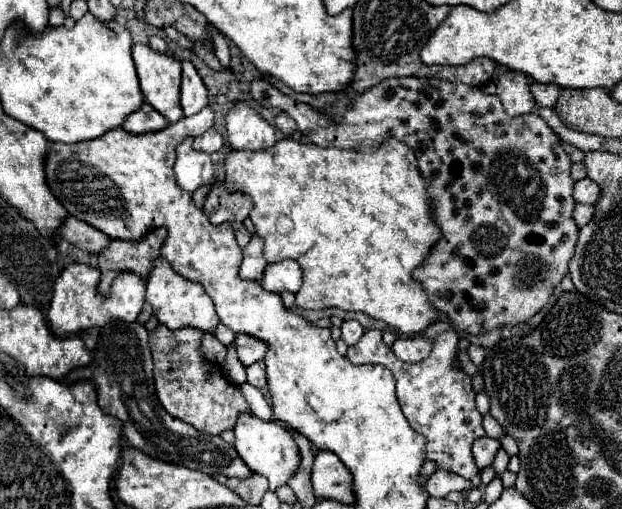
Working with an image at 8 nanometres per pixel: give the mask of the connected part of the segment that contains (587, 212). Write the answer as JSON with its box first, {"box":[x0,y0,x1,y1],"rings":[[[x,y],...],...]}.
{"box":[573,204,595,228],"rings":[[[575,204],[575,210],[573,210],[573,220],[575,220],[575,224],[577,224],[579,228],[585,226],[585,224],[593,218],[593,212],[595,212],[593,206],[587,206],[587,204]]]}

